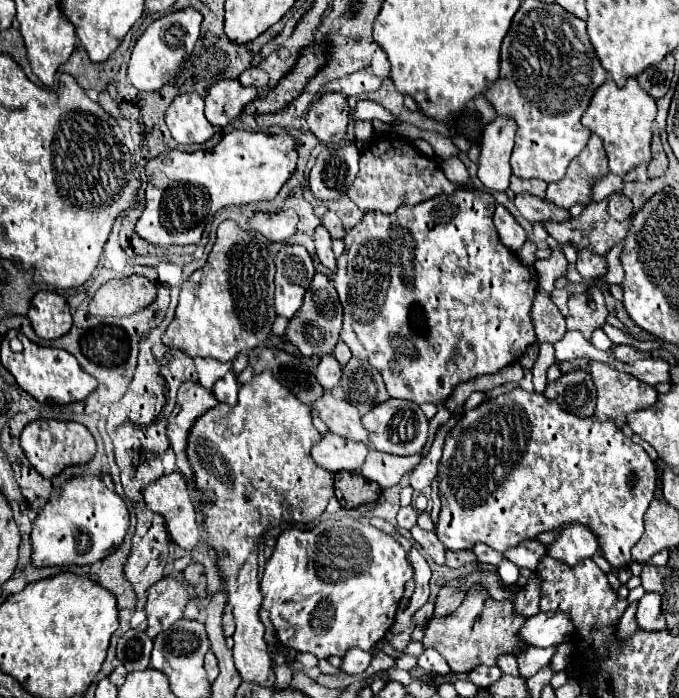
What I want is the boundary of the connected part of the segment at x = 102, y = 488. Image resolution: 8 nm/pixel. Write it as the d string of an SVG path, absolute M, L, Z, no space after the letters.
M72 476L52 492L48 504L40 508L36 520L32 522L32 564L92 564L112 554L122 544L126 530L126 502L112 488L108 488L100 476Z

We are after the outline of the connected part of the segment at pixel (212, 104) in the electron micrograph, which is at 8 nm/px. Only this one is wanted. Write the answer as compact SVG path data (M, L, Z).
M218 80L210 86L206 100L206 118L214 126L228 126L244 106L256 100L258 90L252 86L242 86L238 80Z

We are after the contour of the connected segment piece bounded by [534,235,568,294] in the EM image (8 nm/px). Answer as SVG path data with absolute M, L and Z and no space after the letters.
M549 235L546 241L550 248L554 248L554 254L552 254L548 260L538 260L538 262L534 264L534 268L536 268L536 274L538 274L538 286L540 286L544 292L552 294L556 280L566 276L568 262L566 262L564 254L560 252L560 244L558 244L552 236Z

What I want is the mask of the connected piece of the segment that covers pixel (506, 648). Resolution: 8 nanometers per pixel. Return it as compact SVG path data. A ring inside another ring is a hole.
M474 584L454 614L446 618L432 618L426 624L426 636L422 642L426 648L436 648L446 658L454 674L468 674L482 664L494 666L498 656L518 656L524 652L528 644L518 636L518 632L526 620L526 616L516 612L512 600L494 600L484 586Z

